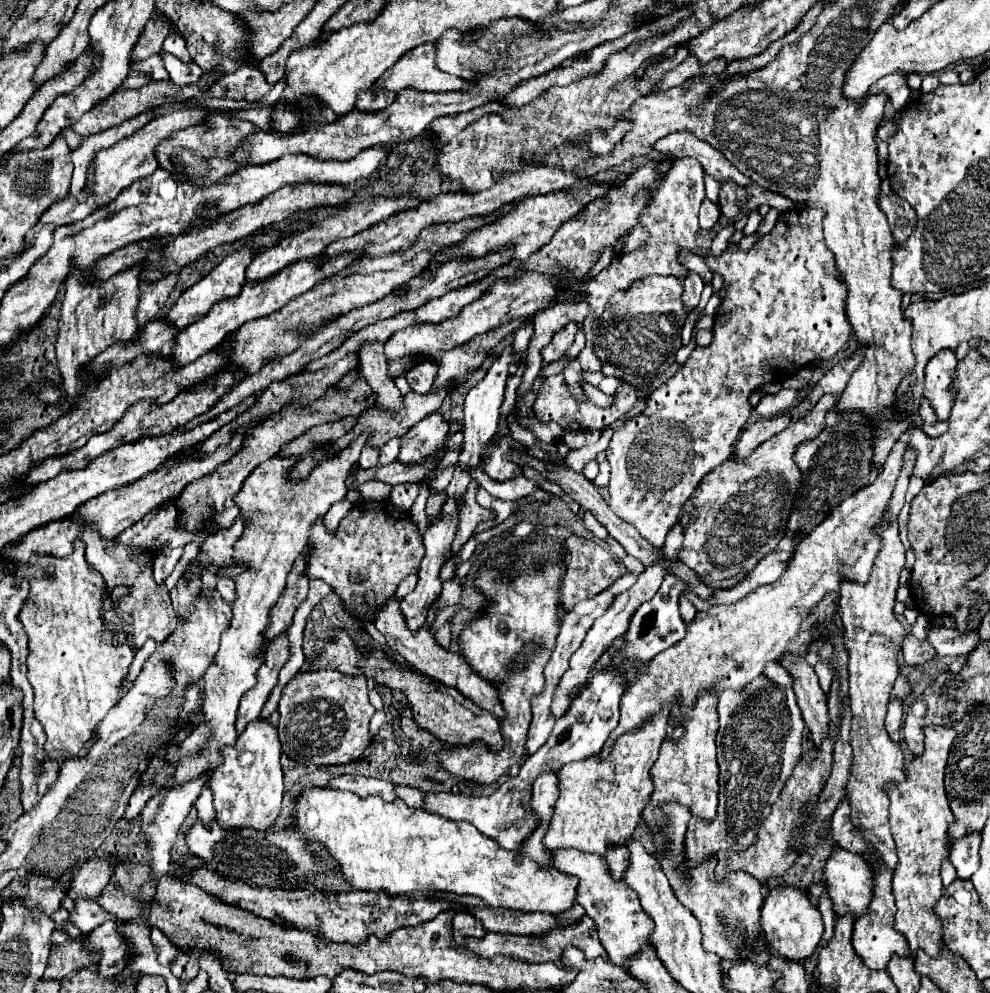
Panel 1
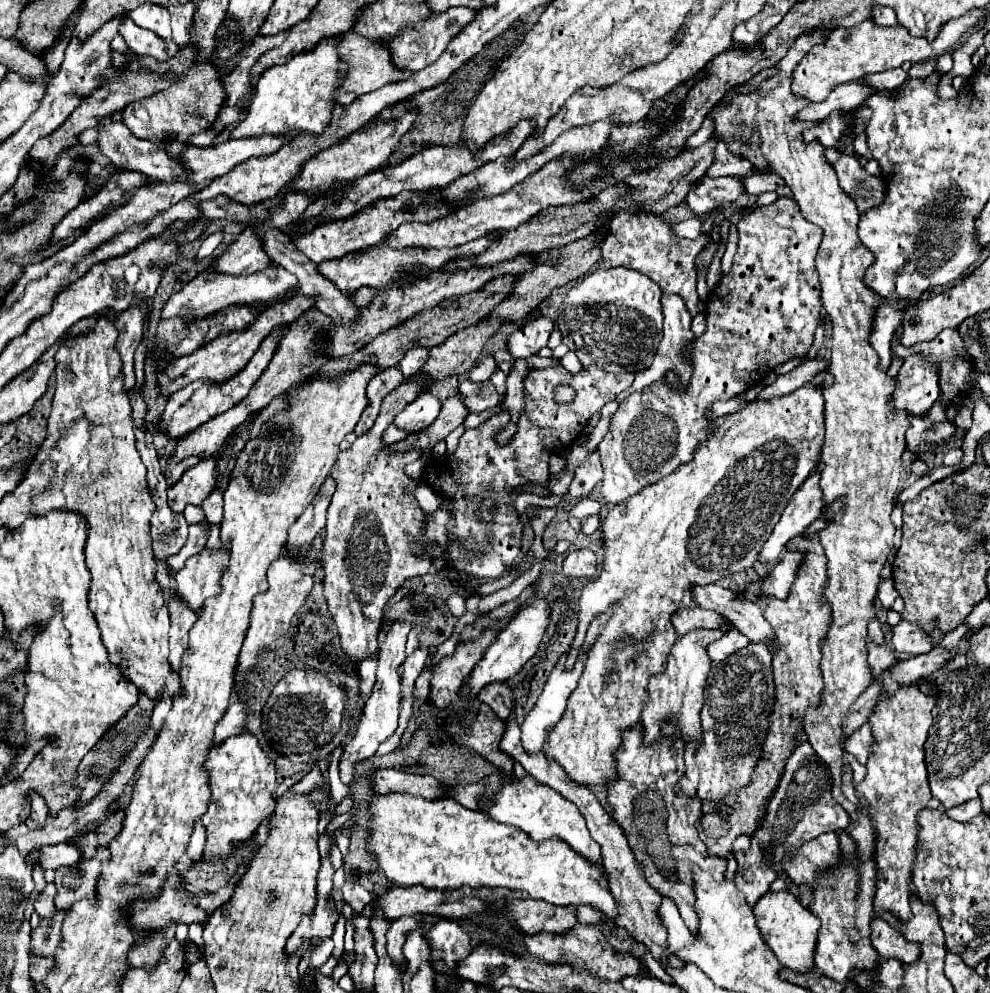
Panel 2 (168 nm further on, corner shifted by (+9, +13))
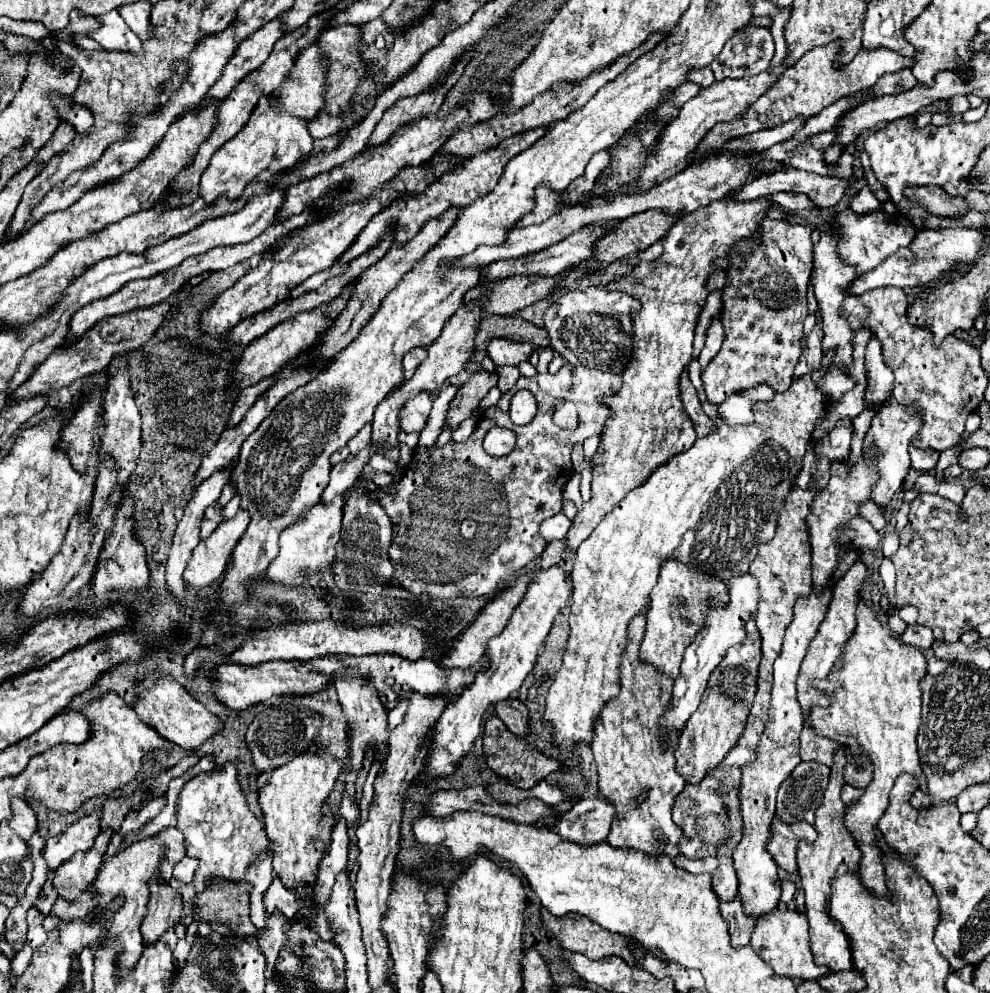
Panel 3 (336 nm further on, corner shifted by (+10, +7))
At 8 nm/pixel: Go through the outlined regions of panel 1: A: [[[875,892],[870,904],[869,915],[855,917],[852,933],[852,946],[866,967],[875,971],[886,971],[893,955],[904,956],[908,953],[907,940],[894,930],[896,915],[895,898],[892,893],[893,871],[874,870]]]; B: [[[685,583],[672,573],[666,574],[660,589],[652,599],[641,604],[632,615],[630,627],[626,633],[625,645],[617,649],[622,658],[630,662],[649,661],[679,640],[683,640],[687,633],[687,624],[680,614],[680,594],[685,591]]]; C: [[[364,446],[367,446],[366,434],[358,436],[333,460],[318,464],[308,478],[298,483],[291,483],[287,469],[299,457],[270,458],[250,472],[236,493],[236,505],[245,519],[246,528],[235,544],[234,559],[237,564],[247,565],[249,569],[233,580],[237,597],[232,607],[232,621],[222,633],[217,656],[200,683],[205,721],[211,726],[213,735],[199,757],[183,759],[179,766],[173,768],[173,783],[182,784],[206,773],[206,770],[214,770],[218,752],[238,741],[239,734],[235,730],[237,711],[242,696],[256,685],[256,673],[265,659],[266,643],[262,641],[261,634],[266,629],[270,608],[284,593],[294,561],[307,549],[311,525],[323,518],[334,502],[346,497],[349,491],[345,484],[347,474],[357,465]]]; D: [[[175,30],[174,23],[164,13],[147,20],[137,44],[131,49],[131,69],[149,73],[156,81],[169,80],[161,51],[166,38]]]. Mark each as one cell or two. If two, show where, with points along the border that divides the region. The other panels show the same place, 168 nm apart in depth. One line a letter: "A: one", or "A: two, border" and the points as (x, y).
A: one
B: one
C: one
D: two, border (160, 53), (153, 53), (148, 58), (132, 62)

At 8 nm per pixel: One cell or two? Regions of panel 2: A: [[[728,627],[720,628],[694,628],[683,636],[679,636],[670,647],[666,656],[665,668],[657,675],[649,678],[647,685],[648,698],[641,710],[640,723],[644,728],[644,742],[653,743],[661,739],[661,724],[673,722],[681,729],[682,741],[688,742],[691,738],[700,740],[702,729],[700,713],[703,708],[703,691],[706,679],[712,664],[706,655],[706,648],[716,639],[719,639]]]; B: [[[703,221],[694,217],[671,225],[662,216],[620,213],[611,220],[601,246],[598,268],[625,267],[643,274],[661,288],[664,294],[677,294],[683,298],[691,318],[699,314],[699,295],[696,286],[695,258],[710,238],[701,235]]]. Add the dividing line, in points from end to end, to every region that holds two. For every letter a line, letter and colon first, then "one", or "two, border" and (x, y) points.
A: one
B: two, border (672, 225), (671, 231), (676, 236), (685, 238), (701, 236)

